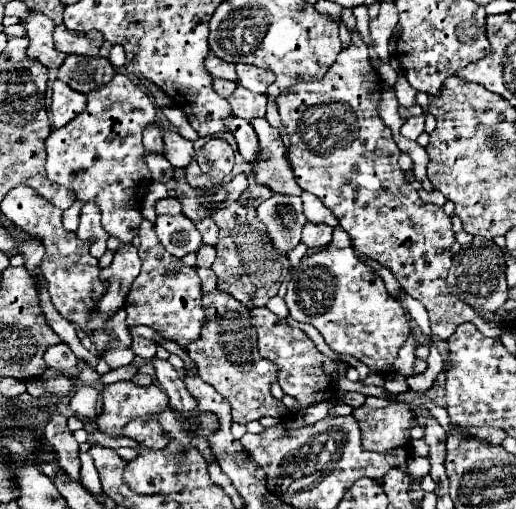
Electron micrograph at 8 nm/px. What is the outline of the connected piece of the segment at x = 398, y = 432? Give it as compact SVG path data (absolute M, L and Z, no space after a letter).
M392 401L382 409L360 409L362 447L366 451L386 453L394 447L406 447L410 443L410 419L408 405Z

